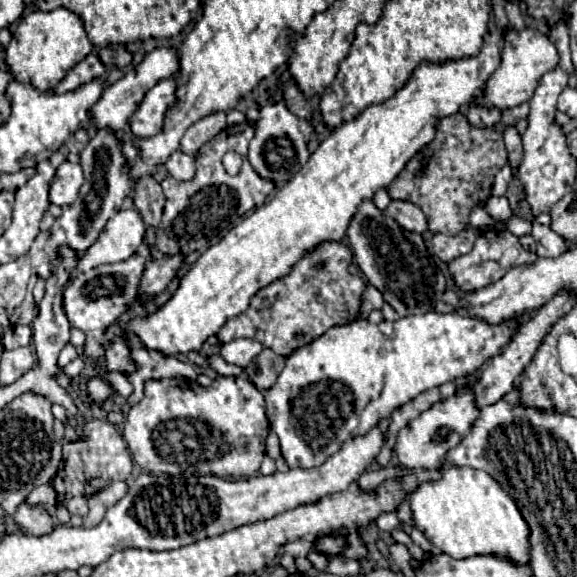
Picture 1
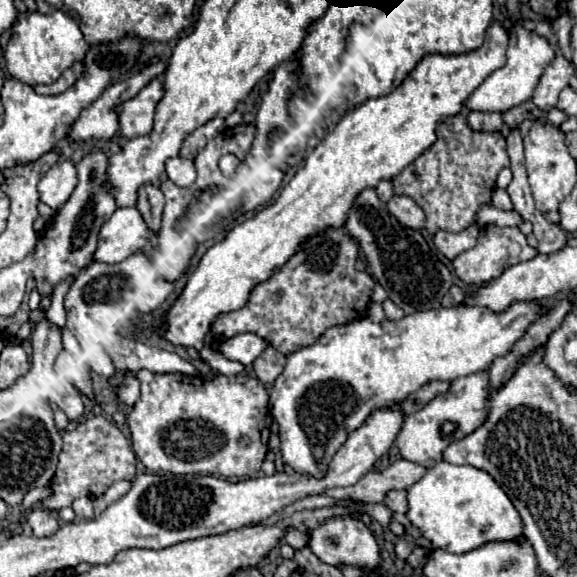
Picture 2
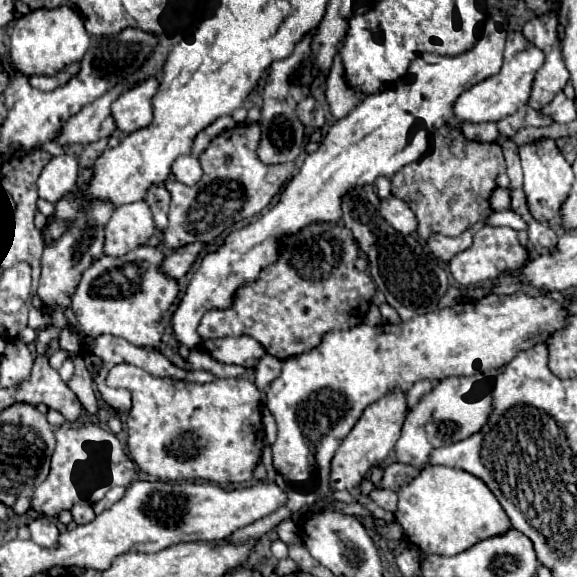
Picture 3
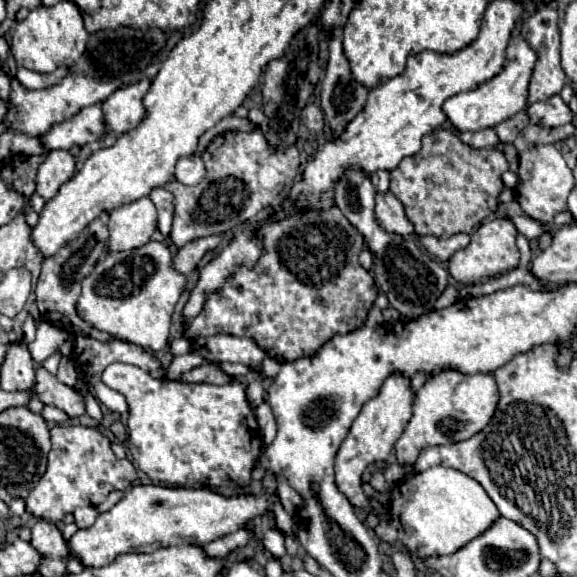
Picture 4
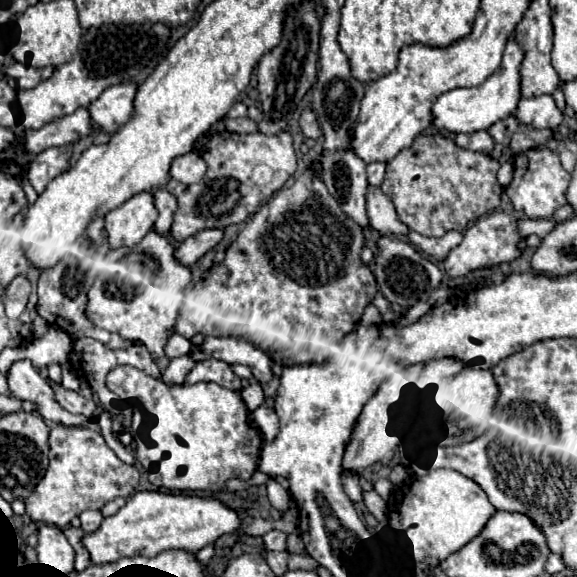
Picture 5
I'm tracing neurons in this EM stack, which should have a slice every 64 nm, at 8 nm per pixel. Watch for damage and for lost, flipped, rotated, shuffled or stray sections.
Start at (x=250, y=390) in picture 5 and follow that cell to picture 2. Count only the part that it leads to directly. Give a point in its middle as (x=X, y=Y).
(x=269, y=367)

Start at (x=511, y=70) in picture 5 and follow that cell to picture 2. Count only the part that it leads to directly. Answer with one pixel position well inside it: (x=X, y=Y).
(x=511, y=86)

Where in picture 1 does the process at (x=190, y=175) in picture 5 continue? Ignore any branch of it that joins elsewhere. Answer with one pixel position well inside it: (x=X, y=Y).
(x=183, y=167)

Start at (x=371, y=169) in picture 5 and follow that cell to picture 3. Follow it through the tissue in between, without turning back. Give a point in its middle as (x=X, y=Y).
(x=383, y=190)

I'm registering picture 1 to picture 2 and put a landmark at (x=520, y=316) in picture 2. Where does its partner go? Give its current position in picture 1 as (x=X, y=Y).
(x=516, y=319)

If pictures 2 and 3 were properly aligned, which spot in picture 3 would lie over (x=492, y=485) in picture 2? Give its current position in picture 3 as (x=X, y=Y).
(x=488, y=488)

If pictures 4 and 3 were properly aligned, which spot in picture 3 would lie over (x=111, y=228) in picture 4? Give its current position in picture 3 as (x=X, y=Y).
(x=111, y=228)

